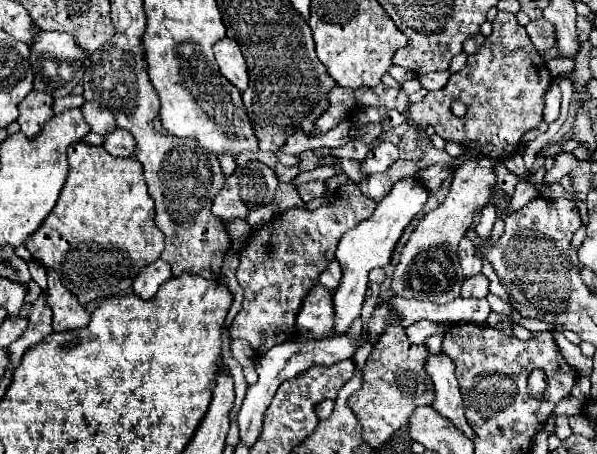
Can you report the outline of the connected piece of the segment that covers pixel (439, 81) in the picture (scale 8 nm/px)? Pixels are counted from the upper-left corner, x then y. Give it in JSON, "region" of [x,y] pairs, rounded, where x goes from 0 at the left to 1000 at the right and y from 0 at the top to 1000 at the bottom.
{"region":[[[744,154],[744,159],[720,159],[720,163],[710,163],[704,167],[704,185],[707,194],[714,198],[737,198],[754,172],[754,154]]]}

